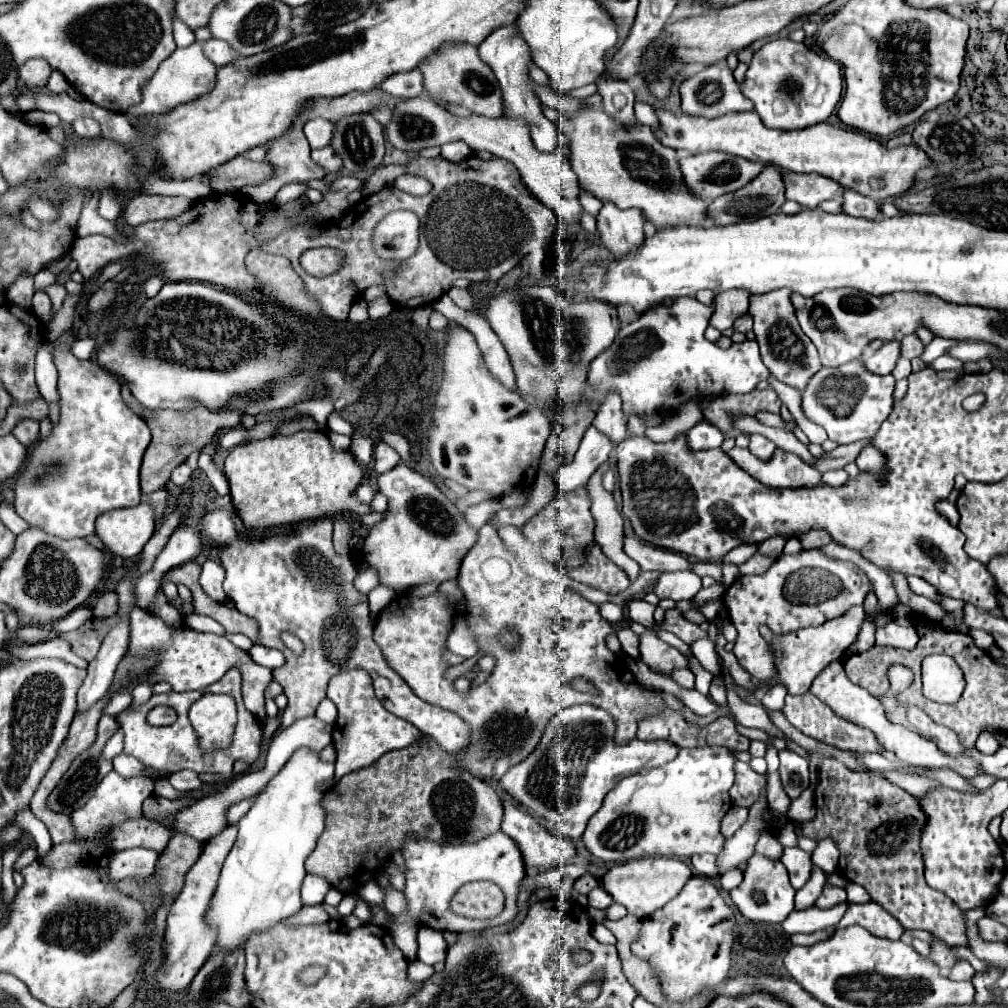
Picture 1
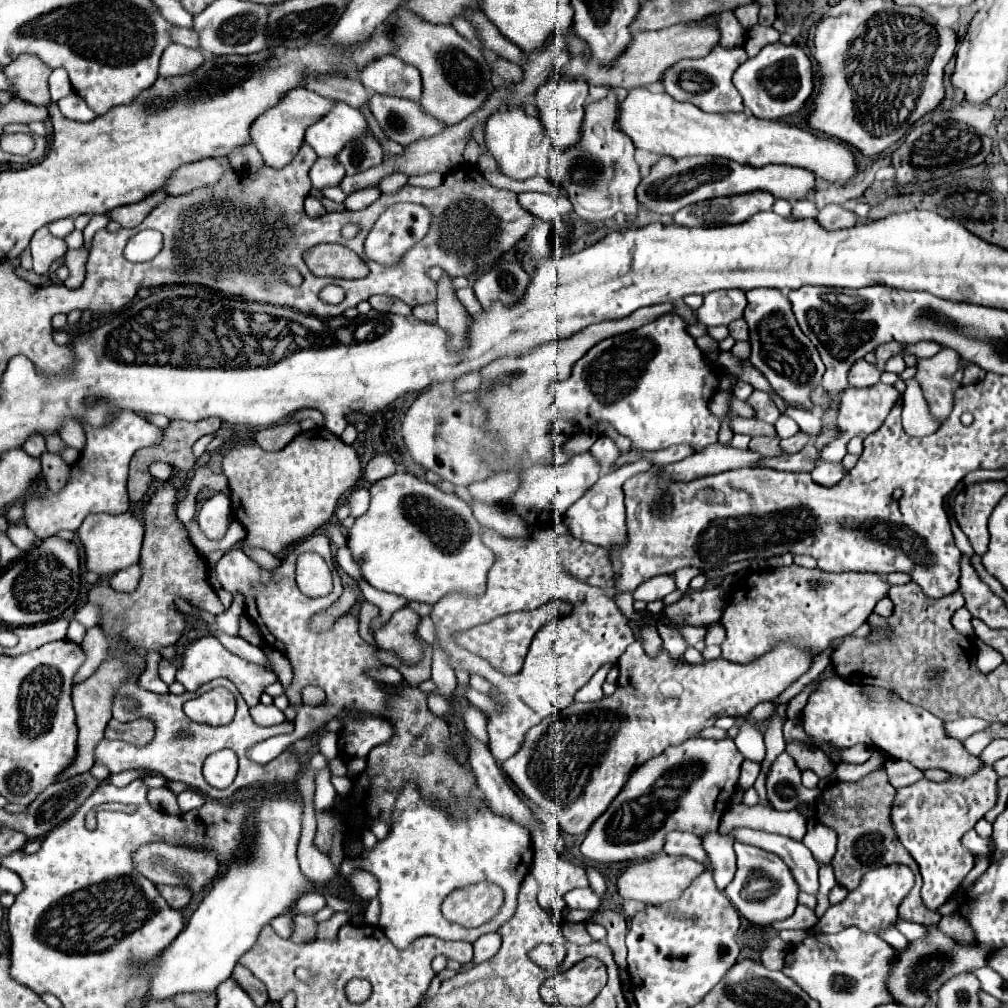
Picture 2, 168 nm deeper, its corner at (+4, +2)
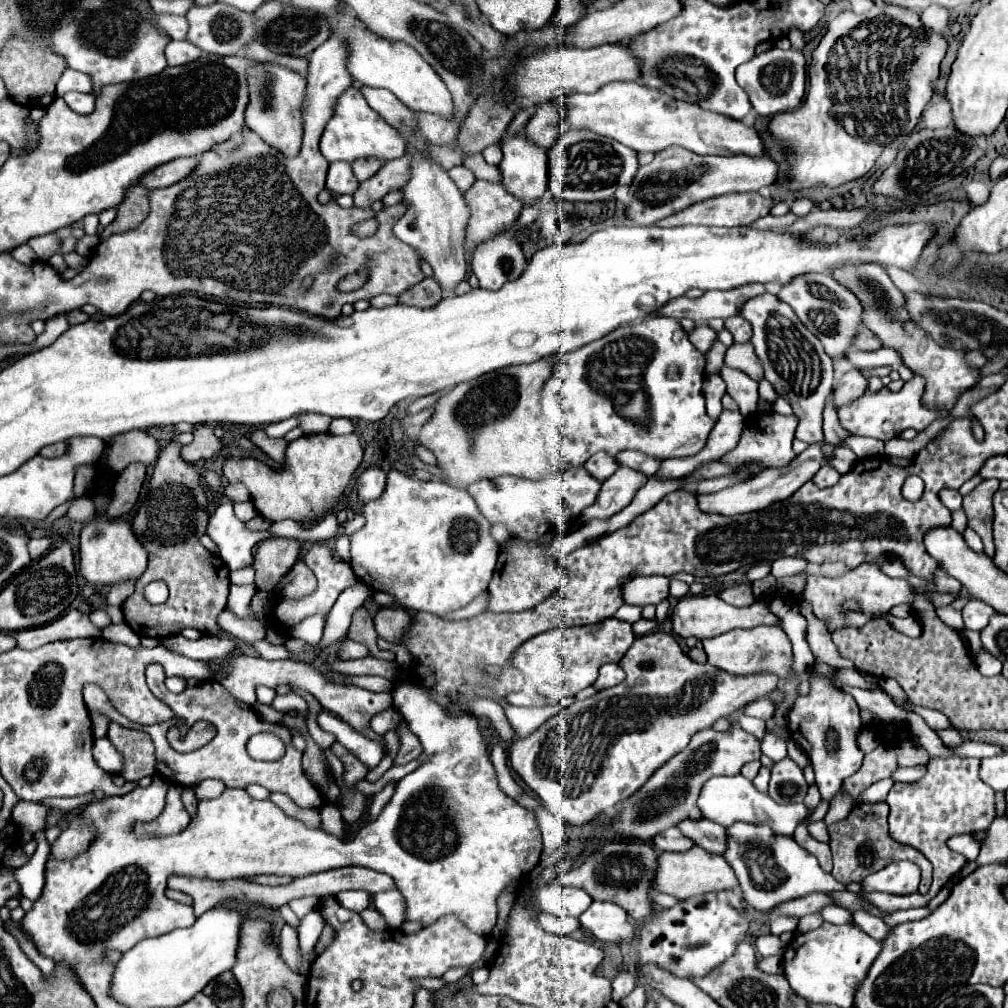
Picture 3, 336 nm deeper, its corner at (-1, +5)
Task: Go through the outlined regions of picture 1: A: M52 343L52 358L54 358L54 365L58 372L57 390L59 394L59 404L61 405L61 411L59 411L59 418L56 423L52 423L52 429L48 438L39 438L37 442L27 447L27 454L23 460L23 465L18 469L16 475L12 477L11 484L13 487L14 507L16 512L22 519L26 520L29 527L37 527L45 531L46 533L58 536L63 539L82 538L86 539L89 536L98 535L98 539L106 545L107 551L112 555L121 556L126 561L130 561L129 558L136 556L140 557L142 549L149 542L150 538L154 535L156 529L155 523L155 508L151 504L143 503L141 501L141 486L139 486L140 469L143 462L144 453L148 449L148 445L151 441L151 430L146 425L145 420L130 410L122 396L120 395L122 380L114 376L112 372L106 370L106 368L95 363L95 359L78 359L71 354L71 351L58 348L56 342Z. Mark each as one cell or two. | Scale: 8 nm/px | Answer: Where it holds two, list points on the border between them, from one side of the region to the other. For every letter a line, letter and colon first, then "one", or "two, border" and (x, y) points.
A: two, border (141, 501), (136, 505), (110, 509), (102, 513), (94, 523), (96, 534)

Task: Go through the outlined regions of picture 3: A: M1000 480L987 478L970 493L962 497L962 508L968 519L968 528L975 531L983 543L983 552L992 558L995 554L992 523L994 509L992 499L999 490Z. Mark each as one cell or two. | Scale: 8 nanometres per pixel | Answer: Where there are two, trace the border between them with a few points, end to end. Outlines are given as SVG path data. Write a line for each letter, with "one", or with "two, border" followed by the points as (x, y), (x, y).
A: one

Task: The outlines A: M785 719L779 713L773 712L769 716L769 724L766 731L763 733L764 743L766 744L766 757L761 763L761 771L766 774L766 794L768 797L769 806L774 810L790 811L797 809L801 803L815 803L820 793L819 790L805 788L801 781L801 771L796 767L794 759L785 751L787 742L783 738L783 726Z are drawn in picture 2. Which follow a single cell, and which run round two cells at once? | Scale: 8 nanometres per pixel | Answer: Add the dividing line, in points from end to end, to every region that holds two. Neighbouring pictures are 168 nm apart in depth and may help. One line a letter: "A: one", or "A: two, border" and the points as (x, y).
A: two, border (785, 751), (769, 765), (767, 773)

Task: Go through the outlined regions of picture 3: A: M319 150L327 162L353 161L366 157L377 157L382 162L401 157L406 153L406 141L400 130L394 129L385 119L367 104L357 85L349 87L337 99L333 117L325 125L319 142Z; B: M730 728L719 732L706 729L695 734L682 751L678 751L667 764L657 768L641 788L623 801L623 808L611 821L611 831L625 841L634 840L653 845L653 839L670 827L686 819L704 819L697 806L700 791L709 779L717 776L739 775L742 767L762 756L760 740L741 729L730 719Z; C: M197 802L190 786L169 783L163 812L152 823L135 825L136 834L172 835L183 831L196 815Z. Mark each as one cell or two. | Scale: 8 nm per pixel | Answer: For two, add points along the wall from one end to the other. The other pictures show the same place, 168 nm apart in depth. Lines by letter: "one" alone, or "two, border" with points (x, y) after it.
A: one
B: one
C: two, border (183, 787), (180, 800), (184, 809), (191, 816)

